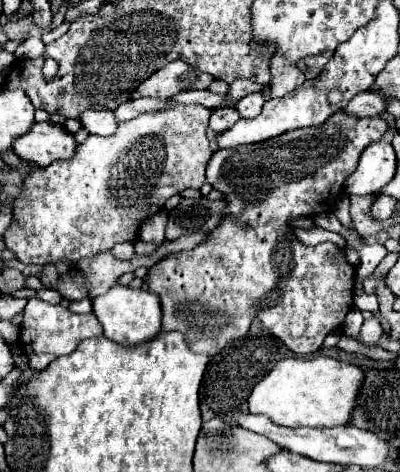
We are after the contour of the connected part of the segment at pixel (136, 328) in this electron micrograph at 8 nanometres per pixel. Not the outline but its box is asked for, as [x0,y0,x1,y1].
[93,283,161,345]

